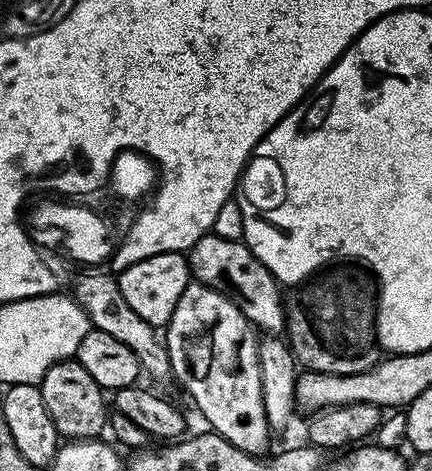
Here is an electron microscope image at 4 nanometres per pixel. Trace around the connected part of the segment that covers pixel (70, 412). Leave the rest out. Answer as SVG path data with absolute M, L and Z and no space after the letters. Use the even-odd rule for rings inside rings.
M79 362L56 364L50 370L46 370L46 374L41 378L38 387L42 394L42 402L46 402L46 410L61 437L67 438L69 441L95 440L101 435L100 431L103 428L105 431L110 415L109 405L108 408L104 405L105 389L100 388L98 382L94 382L94 378L90 378L90 374L86 374L86 370Z

